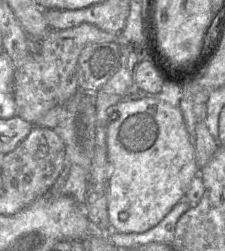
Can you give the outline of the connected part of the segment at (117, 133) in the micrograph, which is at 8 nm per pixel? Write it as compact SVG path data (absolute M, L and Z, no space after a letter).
M154 95L122 99L108 109L108 116L110 229L119 233L145 232L185 199L192 179L199 174L194 146L180 108Z

